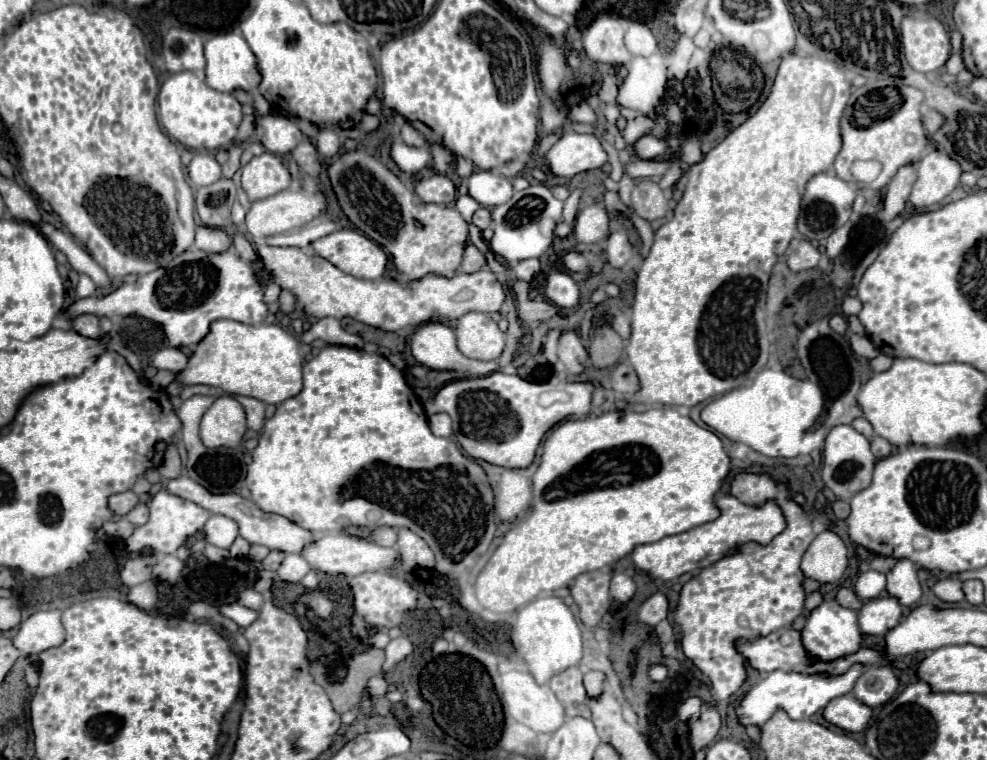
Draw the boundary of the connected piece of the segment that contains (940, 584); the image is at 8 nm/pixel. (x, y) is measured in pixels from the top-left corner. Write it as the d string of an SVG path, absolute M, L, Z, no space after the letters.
M946 578L946 580L938 580L934 584L934 594L938 598L942 598L944 602L960 602L964 600L964 592L962 592L962 582L956 578Z

